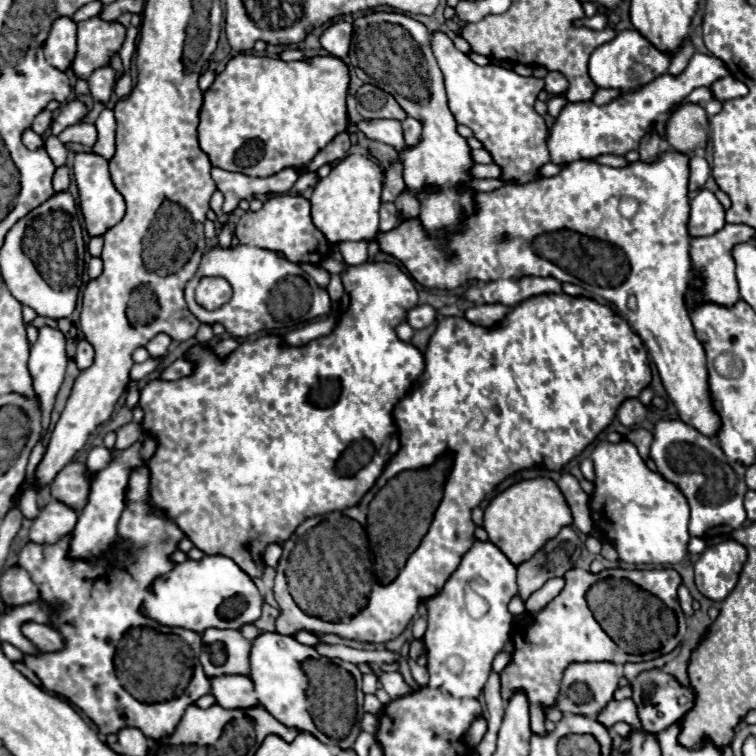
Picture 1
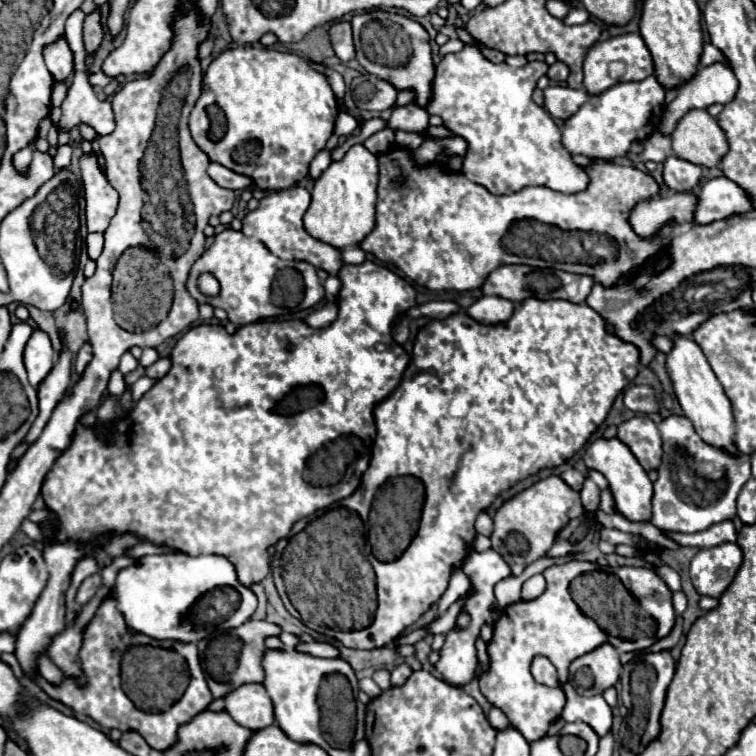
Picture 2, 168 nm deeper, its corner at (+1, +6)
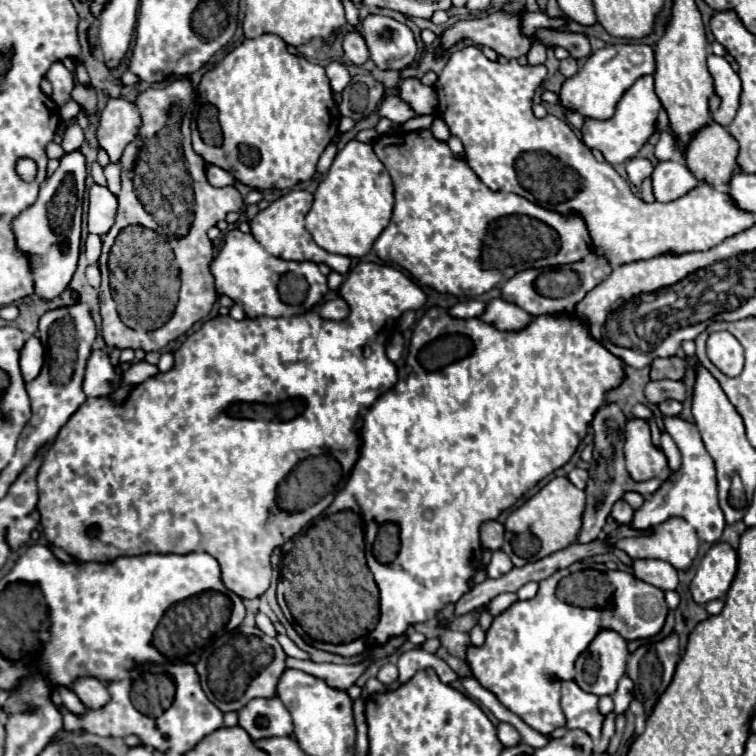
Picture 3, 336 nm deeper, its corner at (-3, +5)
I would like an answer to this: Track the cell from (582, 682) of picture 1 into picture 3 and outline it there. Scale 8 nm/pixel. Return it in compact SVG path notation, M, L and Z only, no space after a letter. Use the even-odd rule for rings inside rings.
M601 629L597 637L589 643L587 651L581 653L575 661L575 683L593 695L613 695L617 689L617 681L625 675L627 669L627 641L613 629Z

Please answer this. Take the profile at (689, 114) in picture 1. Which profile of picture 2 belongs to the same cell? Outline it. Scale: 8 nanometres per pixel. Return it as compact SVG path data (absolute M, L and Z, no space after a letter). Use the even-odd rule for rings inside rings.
M689 110L675 126L673 154L699 166L717 166L727 152L725 132L707 110Z

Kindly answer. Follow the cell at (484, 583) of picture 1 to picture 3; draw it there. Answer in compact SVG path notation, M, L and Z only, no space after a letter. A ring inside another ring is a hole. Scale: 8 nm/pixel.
M493 551L493 557L491 557L489 565L487 565L487 573L489 573L489 577L505 575L505 573L511 571L511 569L513 569L511 559L509 559L503 551Z

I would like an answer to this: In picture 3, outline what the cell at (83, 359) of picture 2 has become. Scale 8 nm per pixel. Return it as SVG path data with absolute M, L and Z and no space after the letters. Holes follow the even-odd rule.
M93 351L87 363L83 391L87 397L107 397L121 385L121 373L115 371L107 351Z

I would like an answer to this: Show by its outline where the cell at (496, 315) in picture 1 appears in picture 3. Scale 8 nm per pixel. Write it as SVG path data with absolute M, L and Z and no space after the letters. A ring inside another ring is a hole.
M493 299L481 319L501 331L521 331L531 323L533 317L515 303L509 303L505 299Z

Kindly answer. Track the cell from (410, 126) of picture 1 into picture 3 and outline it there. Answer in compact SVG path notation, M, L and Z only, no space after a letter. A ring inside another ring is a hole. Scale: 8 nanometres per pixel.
M407 77L401 83L401 97L411 103L411 107L419 115L431 115L437 109L437 99L435 99L435 89L427 87L421 83L417 77Z

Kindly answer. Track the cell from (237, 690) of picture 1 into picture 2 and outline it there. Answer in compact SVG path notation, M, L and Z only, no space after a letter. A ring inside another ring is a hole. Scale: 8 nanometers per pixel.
M241 684L225 696L225 710L245 728L261 730L275 722L269 694L261 684Z

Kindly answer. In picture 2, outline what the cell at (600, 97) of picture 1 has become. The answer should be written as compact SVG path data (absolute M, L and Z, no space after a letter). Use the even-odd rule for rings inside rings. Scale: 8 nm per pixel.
M549 86L545 88L545 108L553 118L569 118L579 110L583 102L589 100L585 90L573 90L569 86Z

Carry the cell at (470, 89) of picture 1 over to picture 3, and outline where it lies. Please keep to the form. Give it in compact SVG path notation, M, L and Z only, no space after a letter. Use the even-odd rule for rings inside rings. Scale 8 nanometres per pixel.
M475 45L455 51L449 57L445 69L441 71L435 83L437 97L439 97L437 113L449 125L451 135L461 139L471 169L479 175L479 179L487 187L515 193L543 209L549 209L561 215L579 215L585 221L585 227L589 231L589 237L593 243L593 255L597 259L609 261L611 265L625 265L625 263L633 263L641 259L653 259L659 255L683 255L691 251L707 251L719 245L721 241L725 241L727 237L733 237L755 225L753 213L739 209L729 193L719 191L707 183L693 187L689 193L669 203L659 203L659 201L643 203L629 189L627 181L609 163L595 161L595 157L591 155L591 149L583 145L583 141L571 131L571 127L565 121L555 119L551 115L547 115L545 119L533 117L533 111L531 111L533 95L539 83L545 79L545 75L547 75L545 65L533 67L533 65L519 65L517 61L509 61L503 65L499 61L489 61L483 55L483 51ZM537 151L549 153L551 157L555 157L561 165L559 169L563 171L565 167L571 171L569 175L575 175L575 177L561 179L561 183L555 183L555 187L521 187L515 173L515 161L523 153L537 153Z

